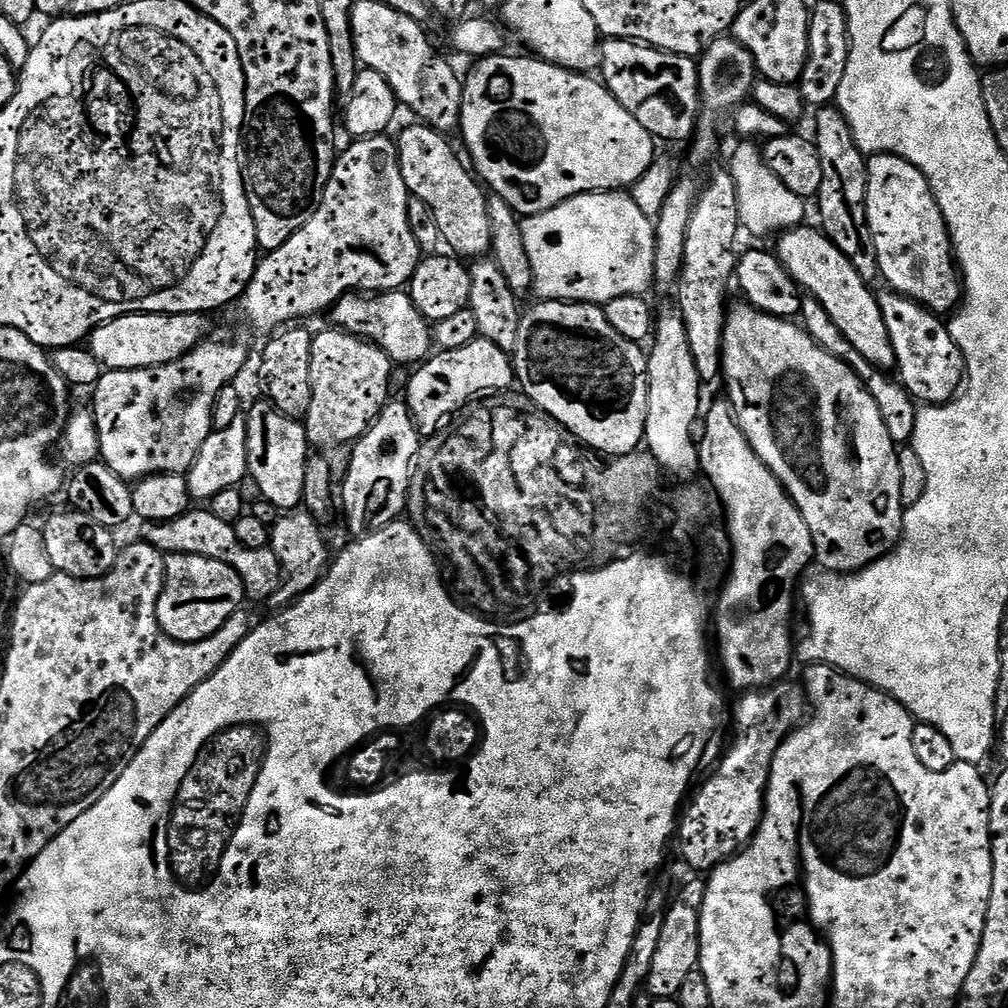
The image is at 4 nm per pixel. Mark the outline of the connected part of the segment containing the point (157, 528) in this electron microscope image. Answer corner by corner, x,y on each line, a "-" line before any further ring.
193,507
170,522
148,524
145,529
143,543
154,546
165,557
201,556
230,566
230,570
234,570
238,578
242,578
244,594
249,601
271,601
272,596
280,589
284,575
278,554
274,554
272,547
250,550
250,546
242,546
242,542
238,542
235,524
222,522
207,507

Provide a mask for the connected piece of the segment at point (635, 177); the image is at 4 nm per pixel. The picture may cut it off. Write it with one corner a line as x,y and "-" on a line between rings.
497,54
485,56
479,61
480,64
469,76
463,77
464,93
462,94
462,114
460,115
459,135
464,135
464,144
468,147
468,152
472,155
471,167
475,175
495,195
501,196
513,210
521,217
537,216
539,212
550,210
558,206
564,200
569,200
575,196
581,196
587,192
614,192
617,190
628,190
638,183
639,179
651,168
653,160
658,156
657,141
638,123
638,118
610,94
610,90
605,88
599,79
591,80
593,77
588,74
571,72
568,68
559,68
557,64
548,64
546,61
533,58
531,55
508,56
509,54

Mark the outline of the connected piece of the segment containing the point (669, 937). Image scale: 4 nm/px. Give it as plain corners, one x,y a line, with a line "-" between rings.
692,878
680,888
680,893
676,896
676,901
667,905
663,915
662,938
658,942
658,950
654,953
654,963
650,965
650,974
646,981
647,991
652,991
651,995
655,998
675,998
678,990
682,990
682,982
690,973
697,971
700,966
700,907
704,901
705,881
700,878

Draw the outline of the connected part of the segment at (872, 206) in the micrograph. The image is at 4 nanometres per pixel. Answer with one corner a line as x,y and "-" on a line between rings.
873,155
868,160
866,218
885,285
932,312
951,313
962,299
962,277
944,215
925,176
901,156

